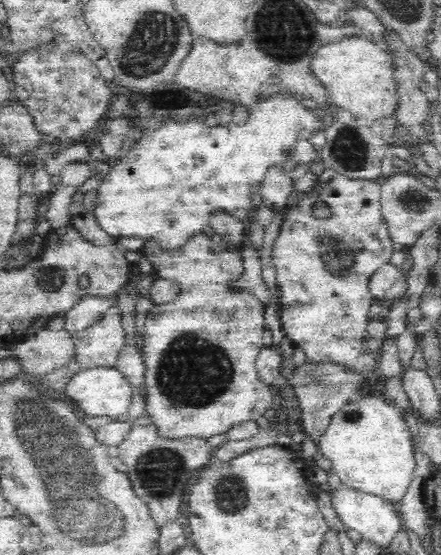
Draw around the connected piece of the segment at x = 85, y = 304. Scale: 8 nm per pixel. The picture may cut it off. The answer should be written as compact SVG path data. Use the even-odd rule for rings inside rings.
M82 297L66 313L63 330L72 334L88 329L98 322L114 304L115 298L111 297Z

